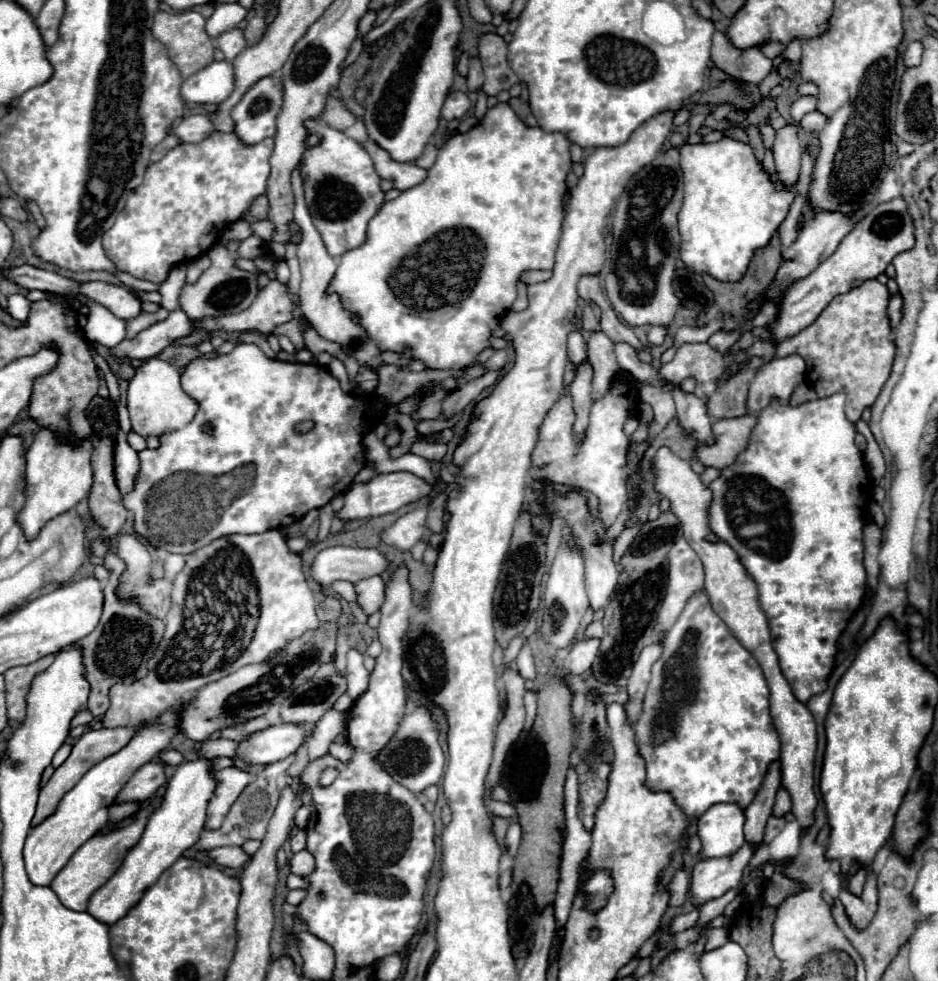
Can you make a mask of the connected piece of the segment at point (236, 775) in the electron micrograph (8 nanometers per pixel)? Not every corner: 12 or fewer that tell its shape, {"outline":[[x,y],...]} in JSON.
{"outline":[[239,768],[213,772],[217,788],[207,830],[217,830],[237,796],[253,780]]}

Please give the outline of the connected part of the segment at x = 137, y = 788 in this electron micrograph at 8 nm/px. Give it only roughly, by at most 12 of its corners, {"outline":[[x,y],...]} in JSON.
{"outline":[[147,762],[115,804],[145,802],[165,786],[163,764]]}

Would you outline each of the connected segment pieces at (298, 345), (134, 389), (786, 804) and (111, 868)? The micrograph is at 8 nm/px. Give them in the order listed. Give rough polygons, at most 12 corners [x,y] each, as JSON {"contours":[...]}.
{"contours":[[[295,304],[294,318],[277,326],[276,335],[287,336],[296,353],[304,349],[304,339],[299,331],[300,307]],[[167,360],[129,380],[131,428],[147,438],[189,424],[197,404]],[[785,788],[777,790],[773,814],[785,816],[791,810],[791,798]],[[159,806],[87,840],[49,884],[61,904],[87,902],[121,866]]]}

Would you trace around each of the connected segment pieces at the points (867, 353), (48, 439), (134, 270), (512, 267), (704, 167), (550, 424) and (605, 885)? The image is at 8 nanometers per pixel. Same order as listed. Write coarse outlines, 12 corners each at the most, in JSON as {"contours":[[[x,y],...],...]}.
{"contours":[[[887,286],[835,296],[777,348],[857,422],[891,372]],[[47,428],[25,452],[17,522],[33,540],[89,494],[91,448]],[[271,138],[179,144],[105,254],[161,284],[265,194]],[[489,108],[327,292],[463,368],[553,270],[571,142]],[[683,144],[681,260],[723,282],[785,220],[751,146]],[[615,382],[573,436],[571,398],[541,424],[531,476],[593,492],[611,526],[627,500],[637,410]],[[609,872],[595,874],[581,886],[591,910],[603,908],[613,890]]]}

